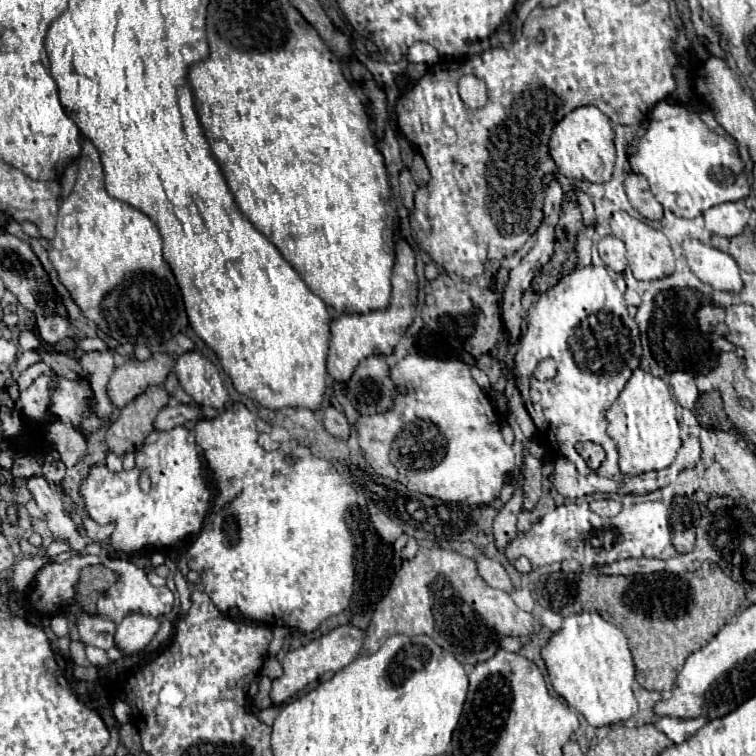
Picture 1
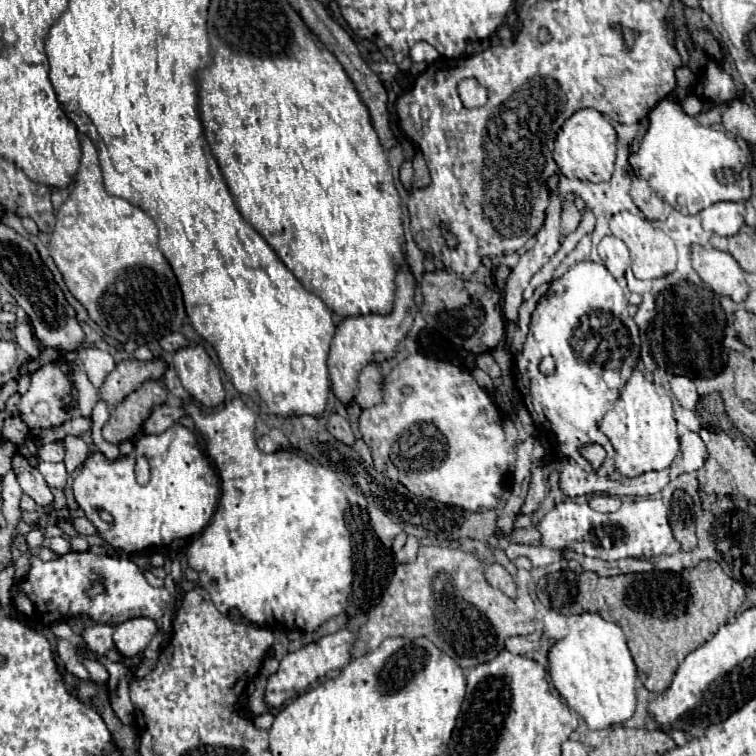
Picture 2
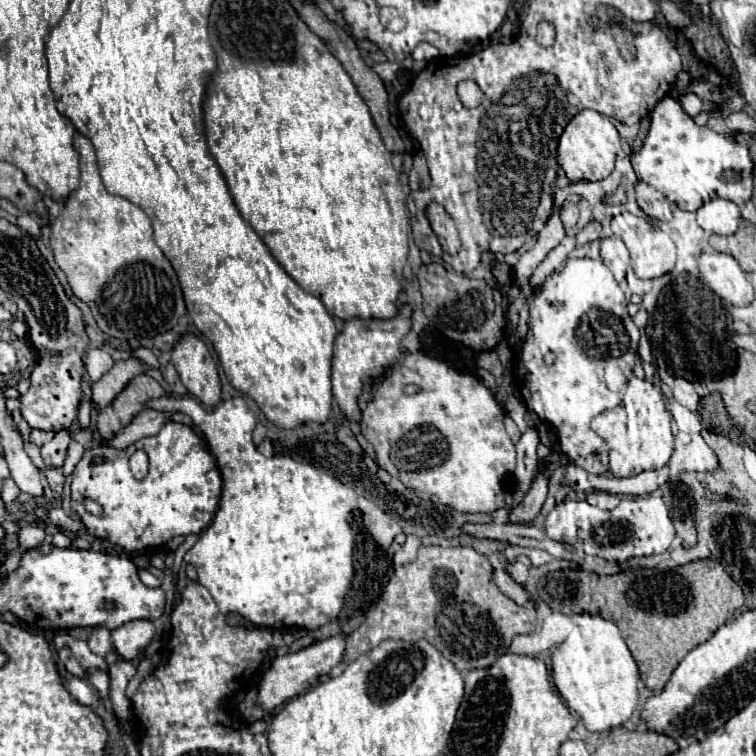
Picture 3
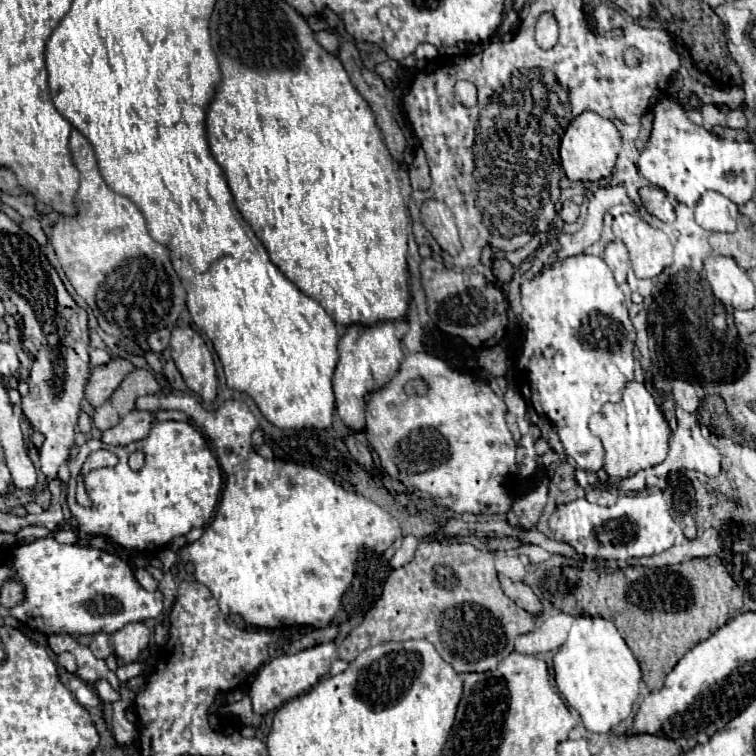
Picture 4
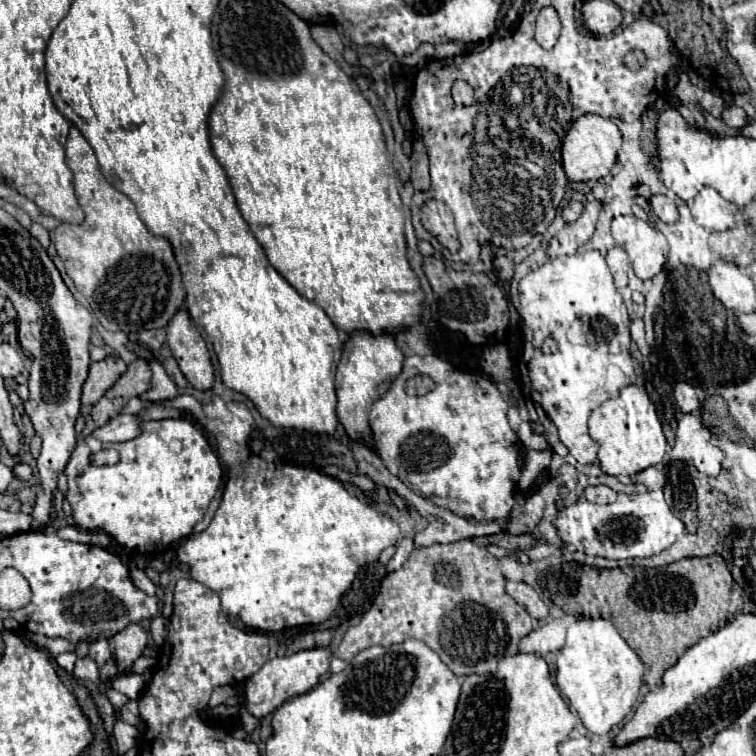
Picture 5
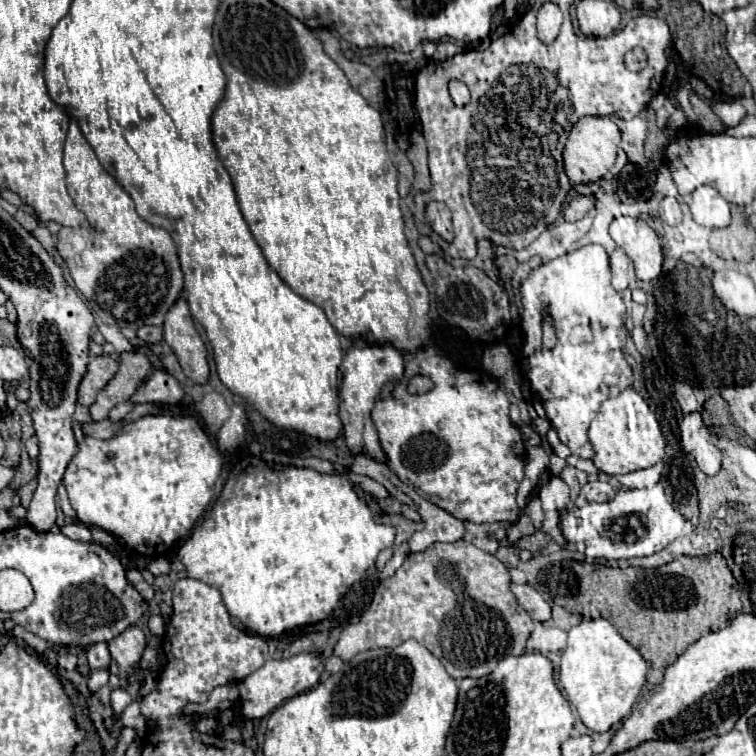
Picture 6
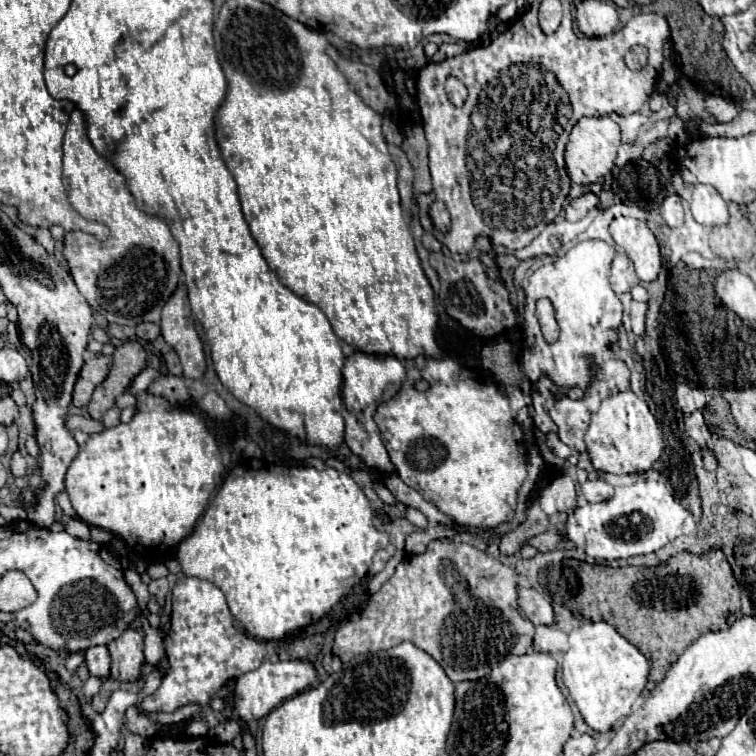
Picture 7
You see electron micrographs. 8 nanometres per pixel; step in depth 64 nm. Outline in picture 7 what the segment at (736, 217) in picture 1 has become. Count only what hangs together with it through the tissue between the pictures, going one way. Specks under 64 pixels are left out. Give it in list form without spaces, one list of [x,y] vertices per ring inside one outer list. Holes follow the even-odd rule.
[[[696,184],[692,190],[690,210],[696,222],[714,226],[728,222],[728,204],[722,200],[718,190],[708,184]]]

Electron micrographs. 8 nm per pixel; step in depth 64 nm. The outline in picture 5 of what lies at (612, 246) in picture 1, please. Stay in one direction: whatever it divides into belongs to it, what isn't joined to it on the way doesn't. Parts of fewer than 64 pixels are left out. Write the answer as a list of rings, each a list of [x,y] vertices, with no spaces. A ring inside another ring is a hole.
[[[616,242],[614,248],[608,252],[606,260],[608,260],[608,266],[610,266],[612,274],[614,274],[616,286],[618,286],[618,288],[626,286],[626,284],[628,284],[628,270],[630,270],[630,262],[632,262],[632,260],[630,260],[630,256],[626,256],[622,244]]]

